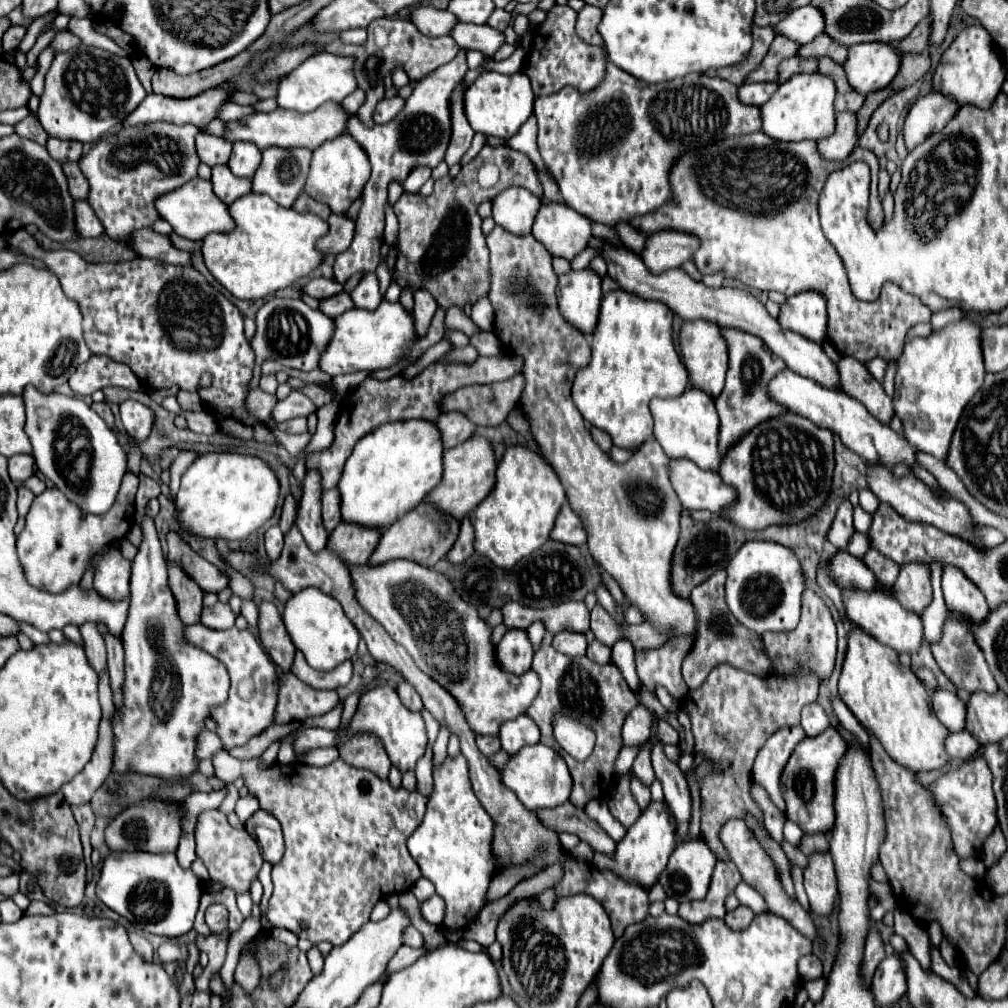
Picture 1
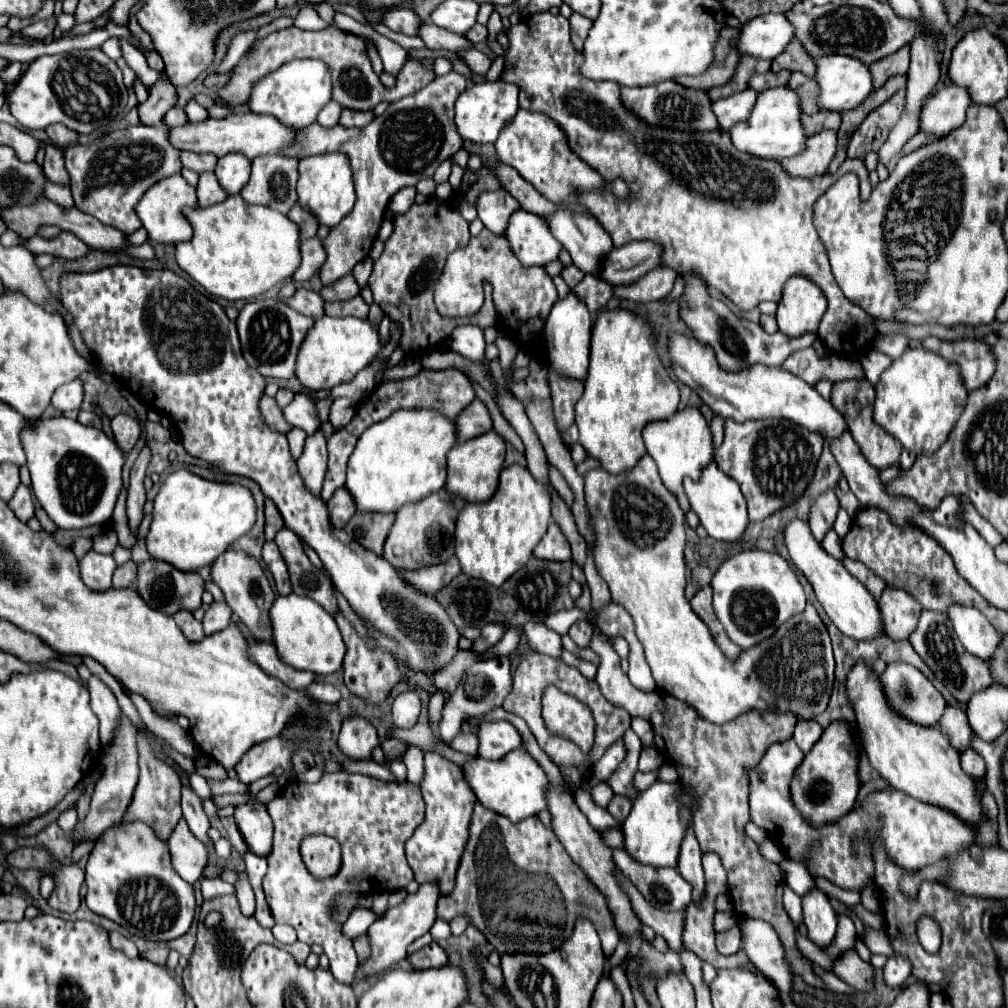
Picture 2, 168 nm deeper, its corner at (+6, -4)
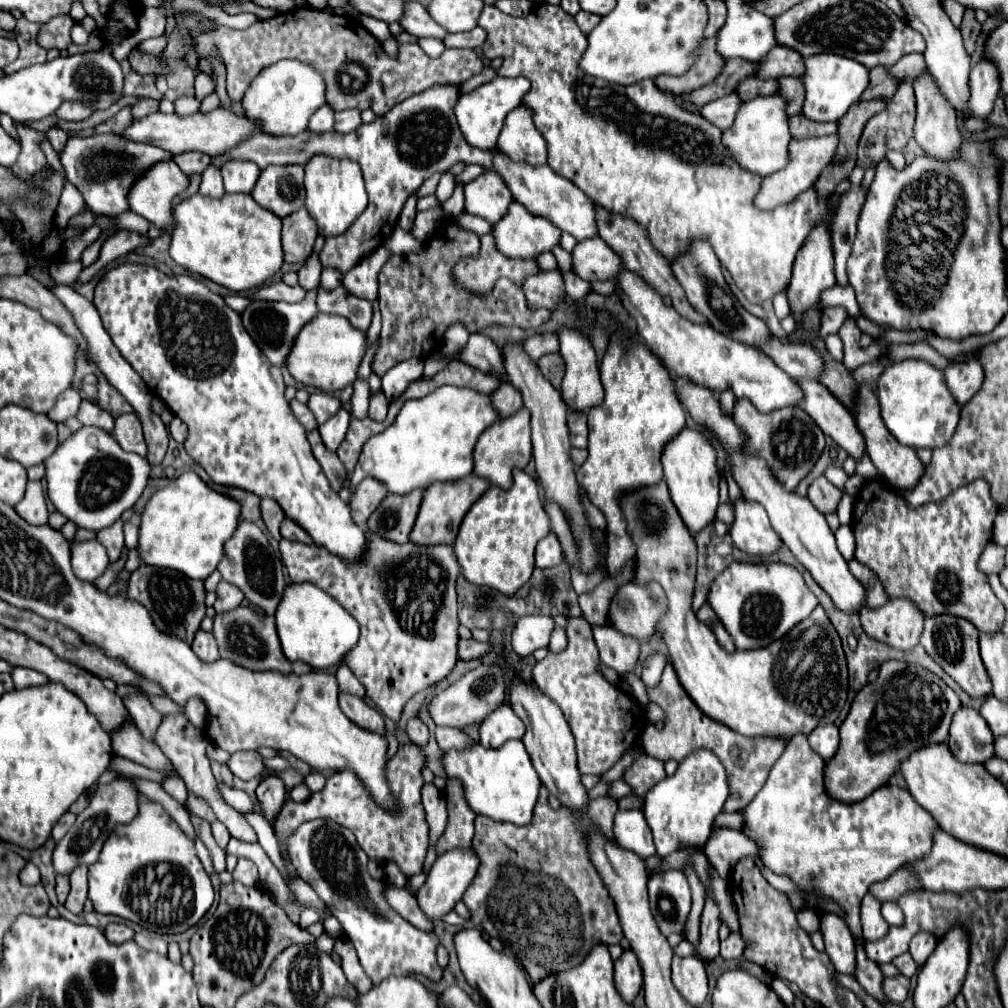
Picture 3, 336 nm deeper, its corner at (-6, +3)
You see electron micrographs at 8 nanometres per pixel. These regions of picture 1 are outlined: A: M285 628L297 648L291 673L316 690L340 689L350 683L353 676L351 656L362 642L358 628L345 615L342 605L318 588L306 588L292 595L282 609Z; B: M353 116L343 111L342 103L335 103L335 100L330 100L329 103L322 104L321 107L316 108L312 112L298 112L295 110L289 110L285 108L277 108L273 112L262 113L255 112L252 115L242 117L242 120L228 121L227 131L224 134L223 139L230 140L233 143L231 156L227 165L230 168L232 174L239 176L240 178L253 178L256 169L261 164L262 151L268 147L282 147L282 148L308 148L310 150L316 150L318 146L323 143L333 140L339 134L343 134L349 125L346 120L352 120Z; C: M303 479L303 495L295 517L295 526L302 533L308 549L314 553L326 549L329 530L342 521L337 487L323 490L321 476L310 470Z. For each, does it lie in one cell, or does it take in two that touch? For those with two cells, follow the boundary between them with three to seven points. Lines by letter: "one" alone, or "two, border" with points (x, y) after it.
A: two, border (297, 651), (302, 653), (312, 667), (322, 670), (329, 670), (345, 659), (350, 659)
B: two, border (233, 143), (237, 140), (252, 142), (261, 151)
C: two, border (323, 490), (320, 494), (320, 516), (322, 525), (328, 530)

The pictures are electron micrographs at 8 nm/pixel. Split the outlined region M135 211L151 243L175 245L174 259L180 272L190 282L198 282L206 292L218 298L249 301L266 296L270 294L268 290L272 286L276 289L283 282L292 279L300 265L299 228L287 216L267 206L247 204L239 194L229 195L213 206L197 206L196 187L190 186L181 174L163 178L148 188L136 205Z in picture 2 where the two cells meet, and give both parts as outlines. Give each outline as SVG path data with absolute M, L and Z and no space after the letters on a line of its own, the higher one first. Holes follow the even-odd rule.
M176 174L163 178L159 180L159 183L148 188L148 191L144 192L140 198L139 204L136 205L135 211L152 244L175 245L192 239L192 226L183 216L183 209L195 206L197 206L196 187L190 186L181 174Z
M239 194L227 196L225 200L208 207L187 207L183 209L183 216L192 226L192 239L175 244L174 259L180 272L188 280L198 282L215 297L228 301L253 300L260 296L270 294L268 290L274 289L289 279L299 267L300 235L299 228L290 219L280 212L267 206L247 204Z

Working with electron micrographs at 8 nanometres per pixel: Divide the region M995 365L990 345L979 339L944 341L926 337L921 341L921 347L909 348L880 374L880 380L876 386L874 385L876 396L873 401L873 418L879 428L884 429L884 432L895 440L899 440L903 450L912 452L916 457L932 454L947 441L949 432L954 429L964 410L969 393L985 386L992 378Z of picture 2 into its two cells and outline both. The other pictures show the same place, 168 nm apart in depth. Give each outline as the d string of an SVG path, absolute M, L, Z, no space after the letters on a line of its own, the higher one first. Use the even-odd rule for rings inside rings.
M926 337L921 347L935 352L950 364L956 365L969 393L981 388L992 378L995 371L995 357L990 345L979 339L957 339L944 341L935 337Z
M924 347L909 348L893 360L880 374L874 390L873 418L876 424L899 440L903 450L916 457L932 454L945 444L969 396L959 368Z

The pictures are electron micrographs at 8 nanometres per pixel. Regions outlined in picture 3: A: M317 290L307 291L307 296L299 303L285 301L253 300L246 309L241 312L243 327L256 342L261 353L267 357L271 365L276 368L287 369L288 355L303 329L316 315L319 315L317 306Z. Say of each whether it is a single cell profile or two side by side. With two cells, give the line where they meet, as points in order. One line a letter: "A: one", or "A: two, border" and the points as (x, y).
A: one

